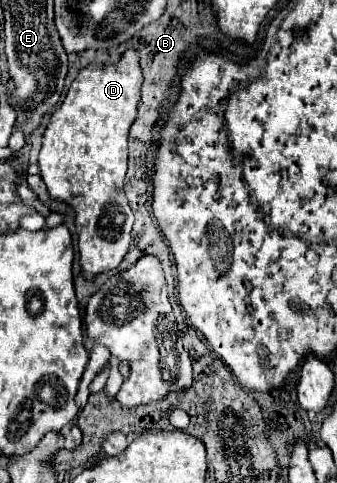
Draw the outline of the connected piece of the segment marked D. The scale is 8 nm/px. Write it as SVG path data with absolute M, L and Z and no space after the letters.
M127 50L123 54L123 58L119 58L119 62L115 64L105 64L105 66L87 66L83 68L77 78L73 80L63 104L53 112L49 124L47 124L47 130L43 134L43 146L41 146L41 152L39 152L39 176L43 178L47 190L49 190L49 196L53 200L61 200L65 204L69 204L73 210L75 210L75 230L77 230L77 236L79 236L79 264L81 264L81 270L83 270L83 278L85 280L93 280L97 274L101 272L109 272L109 270L115 270L119 268L119 264L123 262L125 254L127 254L127 248L129 248L129 234L131 234L131 226L133 226L133 212L129 208L129 202L125 198L125 192L123 192L123 180L125 180L125 172L127 172L127 138L129 138L129 126L133 124L135 116L137 116L137 106L139 106L139 100L141 100L141 94L139 94L139 88L141 88L141 82L143 82L143 76L141 76L141 66L139 66L139 60L137 60L137 52L135 50Z

